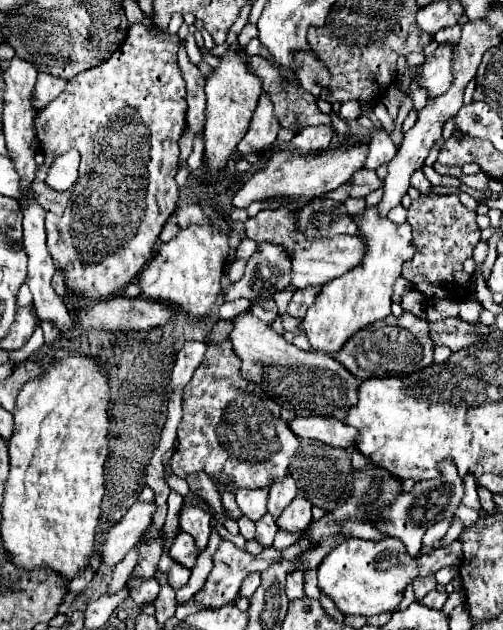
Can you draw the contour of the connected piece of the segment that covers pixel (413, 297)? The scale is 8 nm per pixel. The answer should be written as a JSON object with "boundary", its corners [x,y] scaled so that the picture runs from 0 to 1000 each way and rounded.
{"boundary":[[[817,459],[807,468],[797,471],[797,486],[807,490],[811,486],[841,484],[847,486],[847,471],[825,459]]]}

